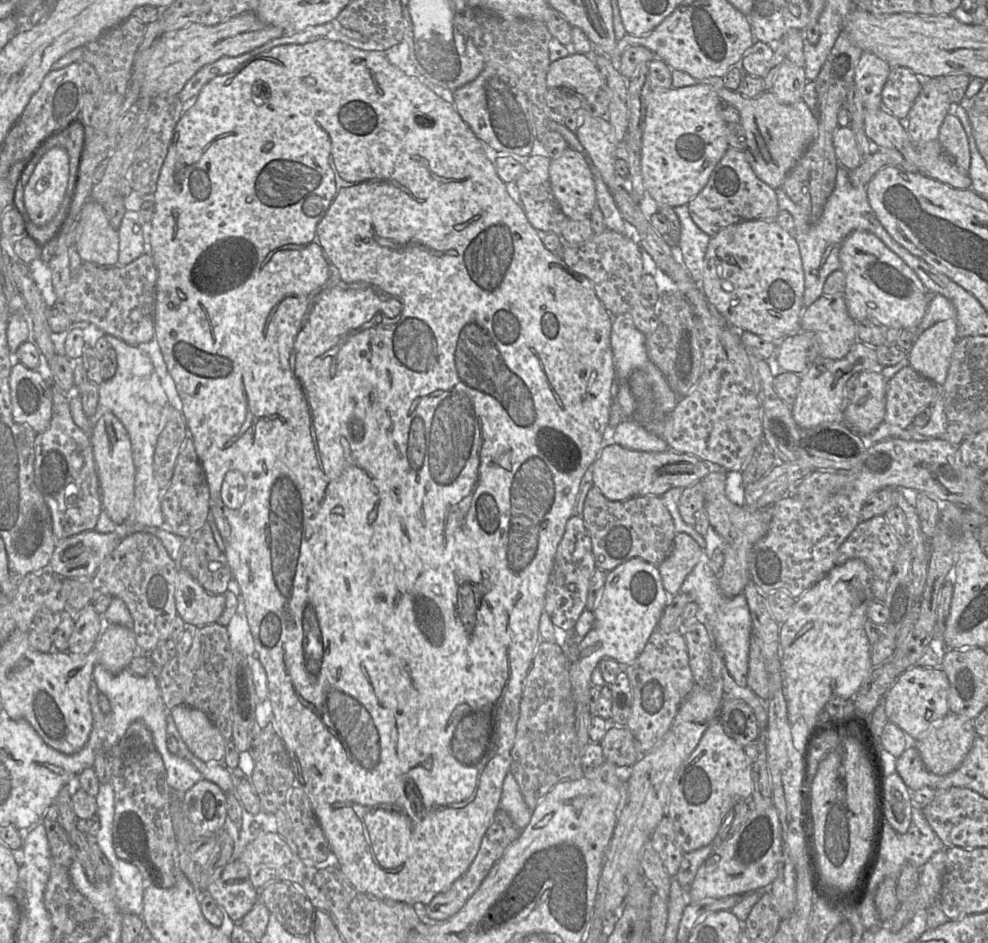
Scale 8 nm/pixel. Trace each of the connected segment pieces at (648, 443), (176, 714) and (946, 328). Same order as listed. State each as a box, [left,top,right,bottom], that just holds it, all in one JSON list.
[[614,419,669,452],[171,705,226,763],[908,319,958,387]]

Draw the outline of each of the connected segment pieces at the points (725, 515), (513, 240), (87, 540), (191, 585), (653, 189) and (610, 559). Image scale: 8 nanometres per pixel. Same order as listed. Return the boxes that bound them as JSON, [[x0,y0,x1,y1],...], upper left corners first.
[[702,467,772,598],[149,38,615,905],[49,528,129,579],[175,568,225,627],[641,83,729,208],[582,486,676,573]]

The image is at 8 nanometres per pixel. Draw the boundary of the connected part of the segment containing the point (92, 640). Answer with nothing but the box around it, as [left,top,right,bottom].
[68,601,104,654]

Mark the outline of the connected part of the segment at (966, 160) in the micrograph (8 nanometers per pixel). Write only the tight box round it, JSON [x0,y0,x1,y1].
[938,114,971,174]

